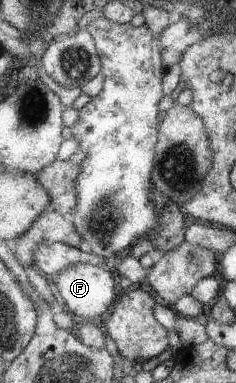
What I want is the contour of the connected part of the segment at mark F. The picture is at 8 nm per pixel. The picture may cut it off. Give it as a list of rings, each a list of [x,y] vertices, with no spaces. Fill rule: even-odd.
[[[86,263],[73,264],[62,271],[57,278],[50,279],[50,285],[60,299],[60,303],[74,319],[99,318],[107,308],[111,309],[117,301],[118,280],[111,272]]]

